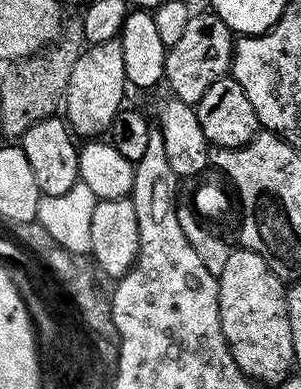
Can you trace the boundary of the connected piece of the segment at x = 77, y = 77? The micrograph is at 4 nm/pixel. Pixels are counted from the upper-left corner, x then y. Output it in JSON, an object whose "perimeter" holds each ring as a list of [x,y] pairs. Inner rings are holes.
{"perimeter":[[[117,38],[101,44],[88,44],[84,53],[74,62],[74,70],[70,70],[68,89],[64,92],[62,112],[66,117],[68,127],[77,137],[82,136],[80,138],[103,137],[107,133],[110,122],[114,122],[114,114],[118,114],[125,103],[124,88],[127,89],[128,87],[126,62],[122,62],[122,42]]]}

